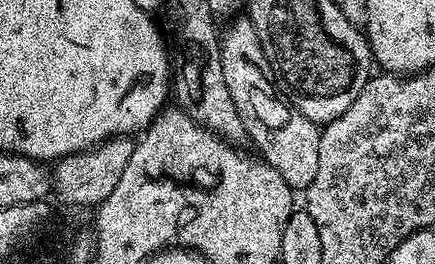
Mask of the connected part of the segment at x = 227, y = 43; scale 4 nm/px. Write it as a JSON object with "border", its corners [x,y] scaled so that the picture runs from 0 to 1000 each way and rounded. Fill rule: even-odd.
{"border":[[[547,64],[526,91],[529,106],[508,121],[510,227],[515,231],[515,307],[524,322],[524,352],[533,352],[533,383],[543,383],[543,428],[552,428],[552,458],[561,458],[561,489],[572,538],[584,538],[582,568],[611,617],[662,686],[662,701],[678,731],[701,727],[703,712],[726,686],[726,636],[736,614],[736,519],[740,515],[733,470],[720,466],[708,443],[685,424],[683,405],[669,398],[655,371],[630,348],[634,330],[634,273],[630,242],[607,201],[607,170],[598,170],[598,140],[570,64]]]}

